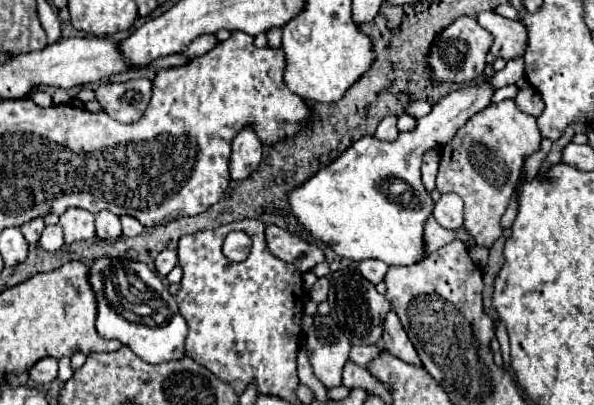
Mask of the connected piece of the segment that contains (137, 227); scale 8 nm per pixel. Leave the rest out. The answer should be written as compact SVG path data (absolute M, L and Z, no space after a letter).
M125 215L125 217L121 217L121 223L123 223L123 235L125 237L135 237L143 231L143 225L135 217Z

